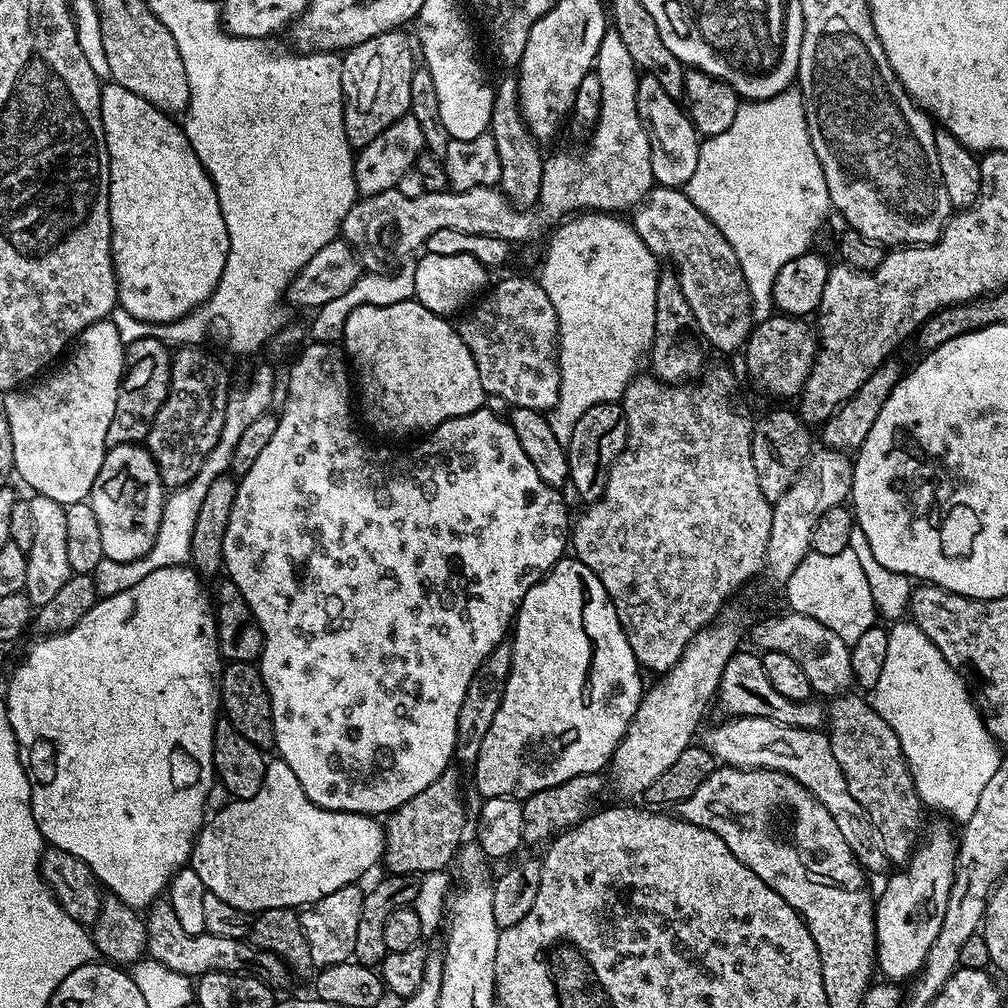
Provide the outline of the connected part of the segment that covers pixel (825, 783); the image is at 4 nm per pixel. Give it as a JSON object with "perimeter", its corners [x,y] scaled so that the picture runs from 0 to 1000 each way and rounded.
{"perimeter":[[[731,710],[719,715],[719,718],[714,718],[711,722],[697,723],[697,741],[701,742],[715,759],[730,762],[763,762],[787,770],[804,784],[804,788],[812,792],[812,796],[815,796],[815,800],[819,800],[819,804],[823,804],[831,823],[835,823],[835,831],[839,831],[839,839],[843,839],[850,857],[858,866],[882,864],[883,854],[873,834],[871,823],[863,815],[859,804],[851,800],[847,788],[843,788],[843,780],[839,780],[835,760],[831,760],[831,752],[827,752],[827,744],[816,725],[780,720],[764,712],[747,710]]]}

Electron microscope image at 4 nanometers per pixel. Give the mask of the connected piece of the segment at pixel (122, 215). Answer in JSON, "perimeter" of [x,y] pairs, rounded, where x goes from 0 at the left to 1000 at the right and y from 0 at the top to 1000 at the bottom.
{"perimeter":[[[104,82],[99,88],[99,112],[107,150],[107,203],[111,225],[111,259],[115,265],[118,305],[150,321],[168,321],[197,306],[198,278],[220,276],[226,251],[226,229],[216,204],[216,192],[206,170],[188,145],[182,126],[125,85]]]}

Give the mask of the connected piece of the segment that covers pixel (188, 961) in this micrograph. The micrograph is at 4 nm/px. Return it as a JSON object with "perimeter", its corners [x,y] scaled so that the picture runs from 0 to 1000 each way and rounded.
{"perimeter":[[[160,891],[146,902],[145,916],[147,920],[146,947],[150,951],[163,955],[169,962],[197,970],[204,964],[241,964],[258,969],[263,976],[277,982],[288,969],[287,961],[281,952],[271,944],[251,938],[245,932],[234,932],[230,929],[201,925],[200,927],[185,927],[173,903],[167,898],[166,892]]]}

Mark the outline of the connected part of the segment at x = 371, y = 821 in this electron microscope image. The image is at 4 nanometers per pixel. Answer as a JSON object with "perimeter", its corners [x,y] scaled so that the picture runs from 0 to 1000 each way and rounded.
{"perimeter":[[[271,752],[271,754],[267,753],[263,757],[262,775],[256,788],[252,788],[252,792],[244,792],[243,794],[230,792],[225,796],[227,798],[223,802],[216,803],[214,811],[211,813],[209,811],[194,829],[194,838],[190,841],[188,860],[196,867],[196,871],[200,871],[200,879],[205,885],[216,888],[221,894],[240,904],[253,907],[269,901],[301,902],[303,899],[309,899],[315,896],[319,891],[323,891],[323,887],[331,887],[331,883],[339,883],[339,879],[360,874],[360,869],[372,857],[376,858],[381,852],[381,817],[378,814],[373,814],[376,813],[372,809],[359,806],[328,806],[322,802],[316,802],[314,798],[308,796],[308,792],[304,792],[304,784],[300,784],[300,776],[296,776],[292,764],[288,764],[288,760],[284,760],[284,756],[280,753]]]}

